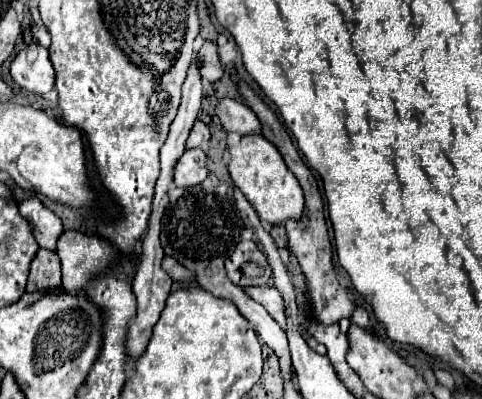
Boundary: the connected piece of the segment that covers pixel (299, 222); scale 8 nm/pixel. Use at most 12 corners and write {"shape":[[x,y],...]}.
{"shape":[[245,83],[237,91],[297,177],[305,211],[287,219],[321,323],[351,317],[355,305],[339,285],[323,199],[277,115]]}

